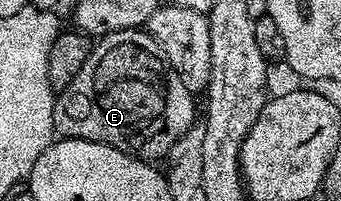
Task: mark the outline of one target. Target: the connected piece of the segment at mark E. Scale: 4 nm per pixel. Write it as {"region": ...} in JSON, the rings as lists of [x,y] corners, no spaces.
{"region":[[[145,28],[100,35],[87,60],[83,60],[79,76],[75,76],[75,80],[56,95],[53,103],[54,131],[61,138],[102,142],[142,160],[164,159],[171,144],[175,144],[175,140],[195,124],[196,118],[193,117],[196,114],[198,117],[199,106],[193,103],[194,95],[183,84],[176,68],[169,65],[156,49],[148,50],[148,46],[153,45],[153,35]]]}

